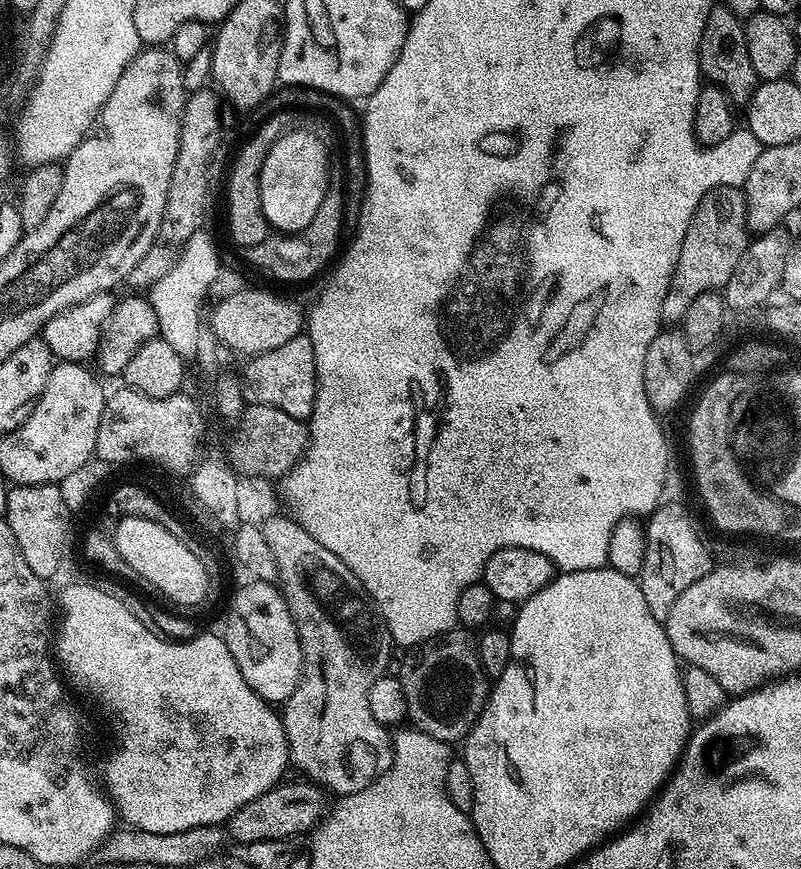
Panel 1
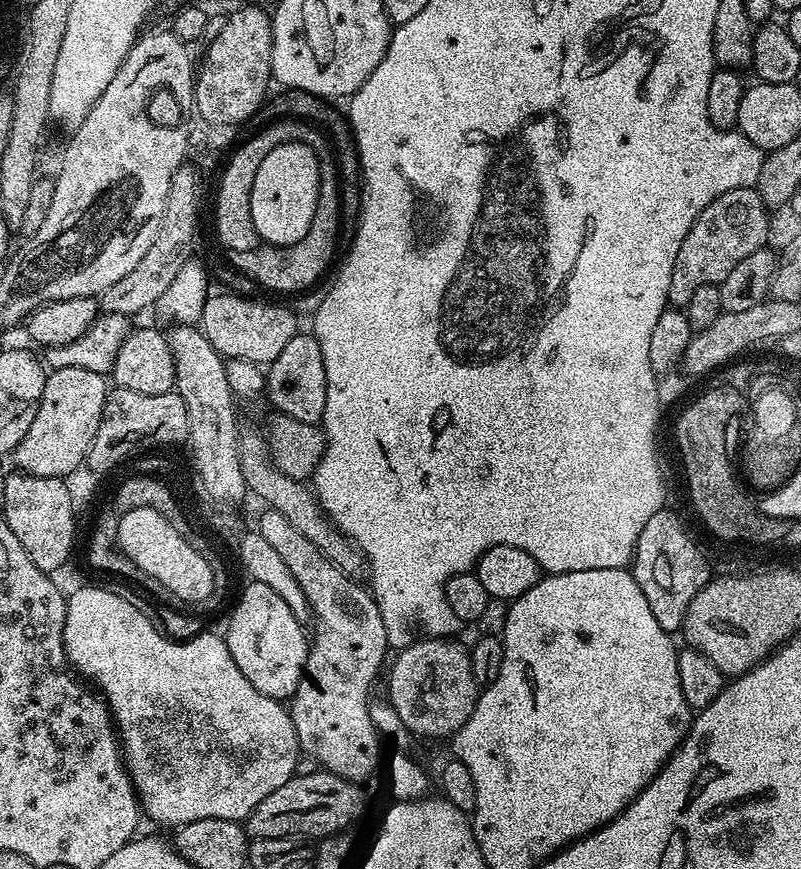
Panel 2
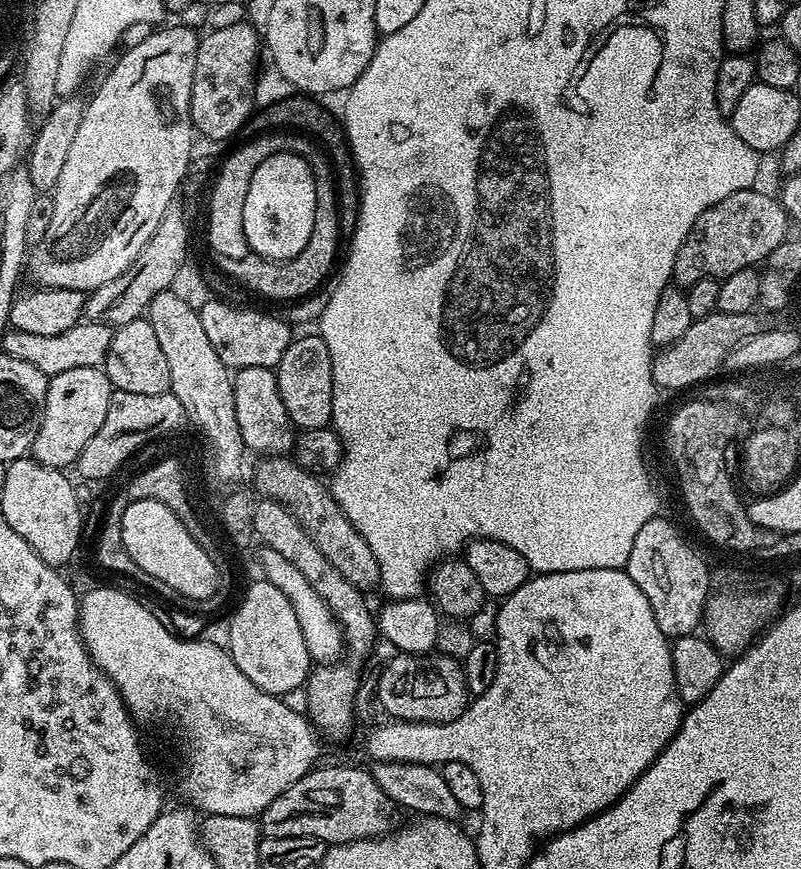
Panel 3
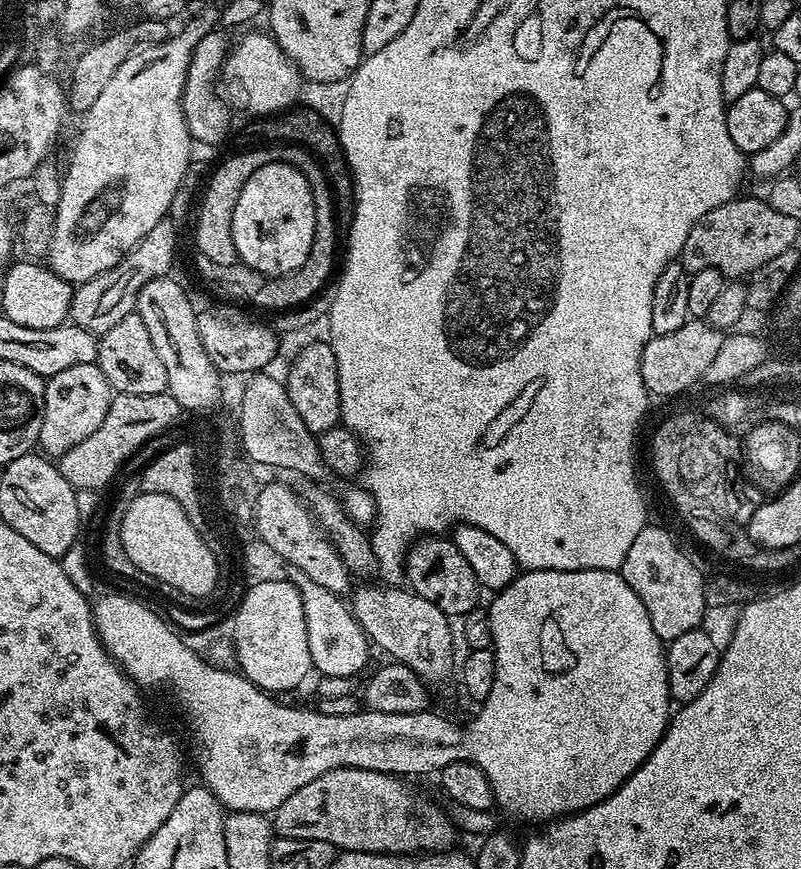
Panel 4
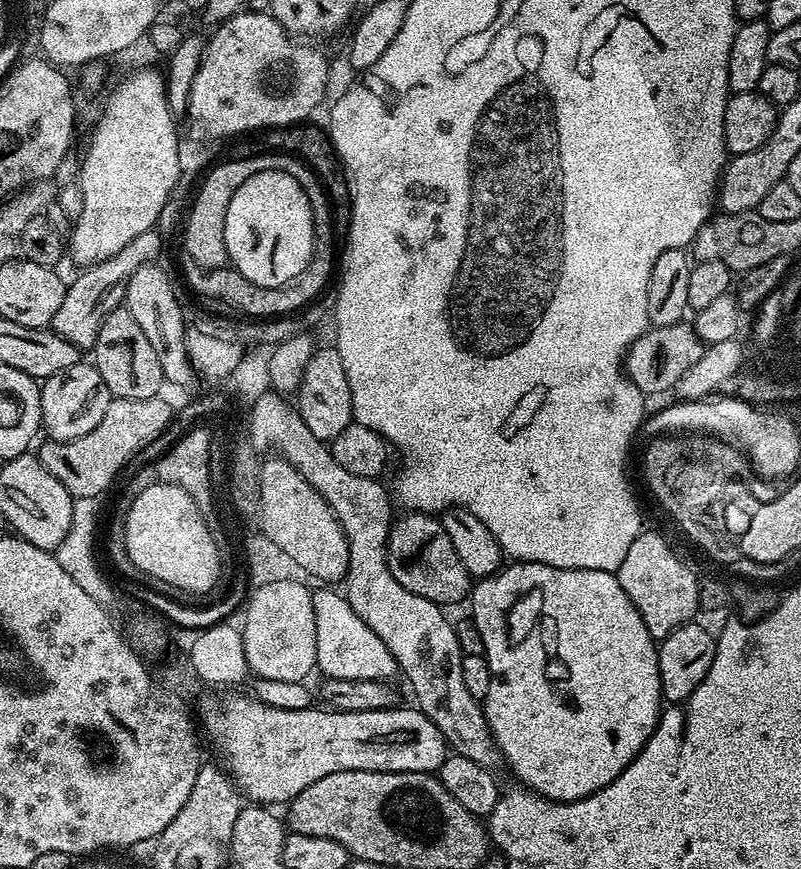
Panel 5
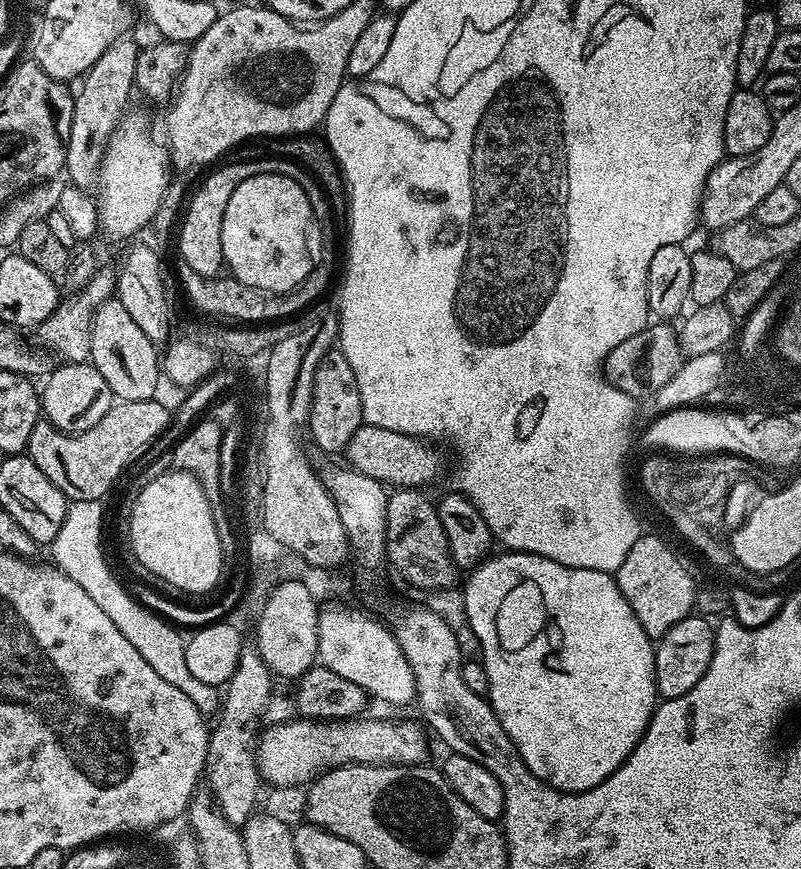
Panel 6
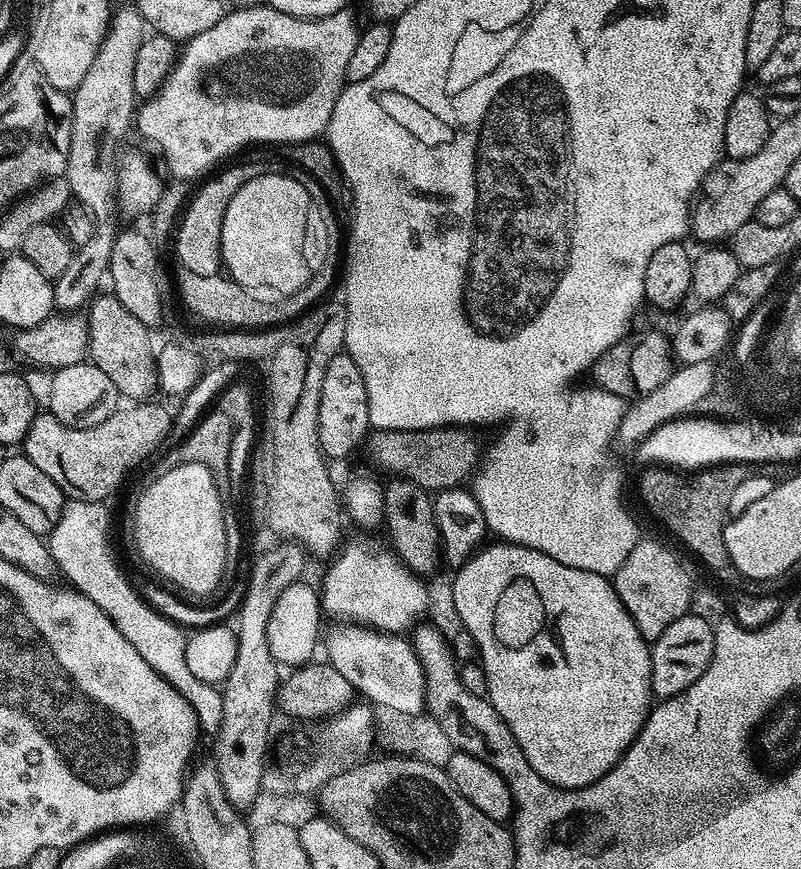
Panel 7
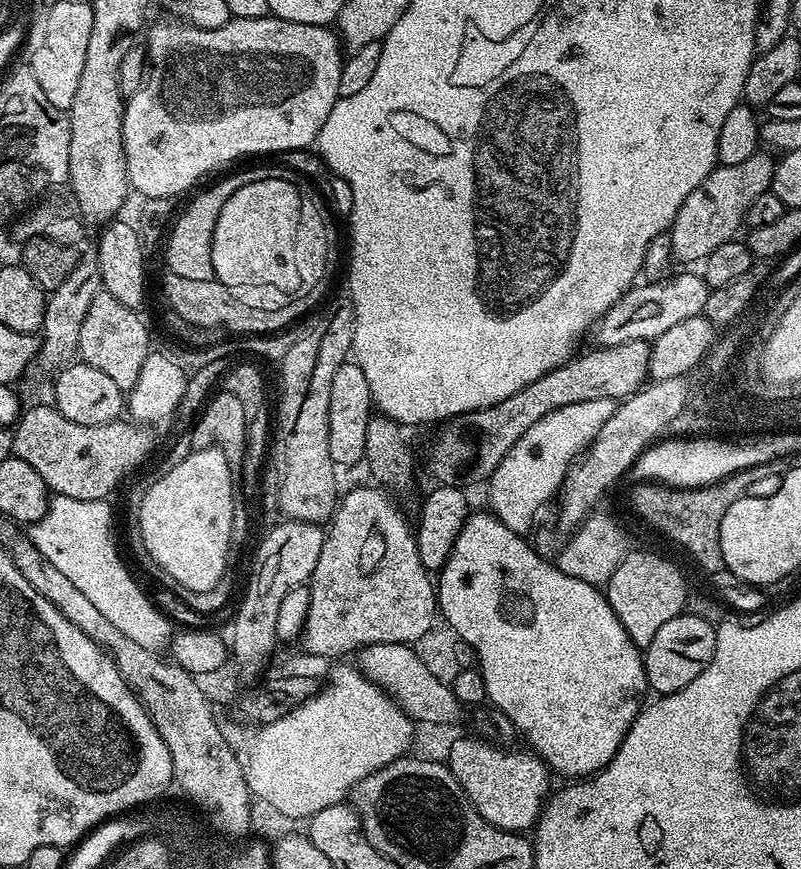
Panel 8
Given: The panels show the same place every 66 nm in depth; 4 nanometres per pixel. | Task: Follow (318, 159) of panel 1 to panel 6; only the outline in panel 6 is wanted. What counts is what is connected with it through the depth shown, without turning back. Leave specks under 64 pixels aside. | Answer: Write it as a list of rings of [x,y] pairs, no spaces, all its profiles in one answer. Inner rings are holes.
[[[258,173],[246,178],[234,190],[226,205],[226,218],[222,218],[222,254],[227,271],[246,286],[265,293],[267,288],[284,288],[293,292],[310,274],[308,260],[304,260],[304,223],[308,221],[310,202],[304,204],[306,194],[293,178],[276,173]]]

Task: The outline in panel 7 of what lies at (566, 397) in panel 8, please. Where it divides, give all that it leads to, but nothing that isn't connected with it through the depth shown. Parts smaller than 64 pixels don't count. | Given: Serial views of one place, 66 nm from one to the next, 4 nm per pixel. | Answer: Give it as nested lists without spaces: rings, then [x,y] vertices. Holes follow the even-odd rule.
[[[636,332],[625,335],[614,346],[610,346],[597,359],[590,369],[590,375],[596,379],[595,387],[601,392],[609,392],[625,398],[641,397],[658,390],[666,382],[674,362],[670,357],[670,340],[660,332]],[[464,426],[423,428],[413,432],[376,430],[371,433],[370,444],[372,440],[376,460],[382,467],[396,471],[393,473],[399,477],[412,480],[425,492],[435,494],[445,488],[461,487],[477,471],[482,450],[480,454],[480,444],[472,432],[475,431]]]

